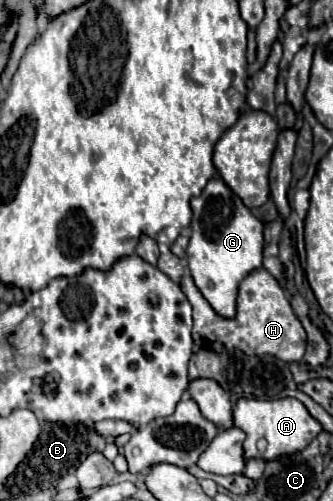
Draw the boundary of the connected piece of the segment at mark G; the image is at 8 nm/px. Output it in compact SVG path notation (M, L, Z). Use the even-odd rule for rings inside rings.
M213 177L199 197L191 199L191 209L193 219L187 245L191 277L219 315L233 317L241 279L261 267L263 261L263 223L251 215L233 191L229 191L221 177Z

